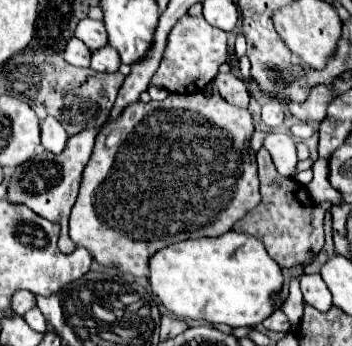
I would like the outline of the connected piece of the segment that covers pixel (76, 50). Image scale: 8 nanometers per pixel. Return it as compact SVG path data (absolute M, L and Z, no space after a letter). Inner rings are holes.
M73 37L65 47L65 61L77 67L89 67L89 59L91 59L91 51L85 47L85 43Z

